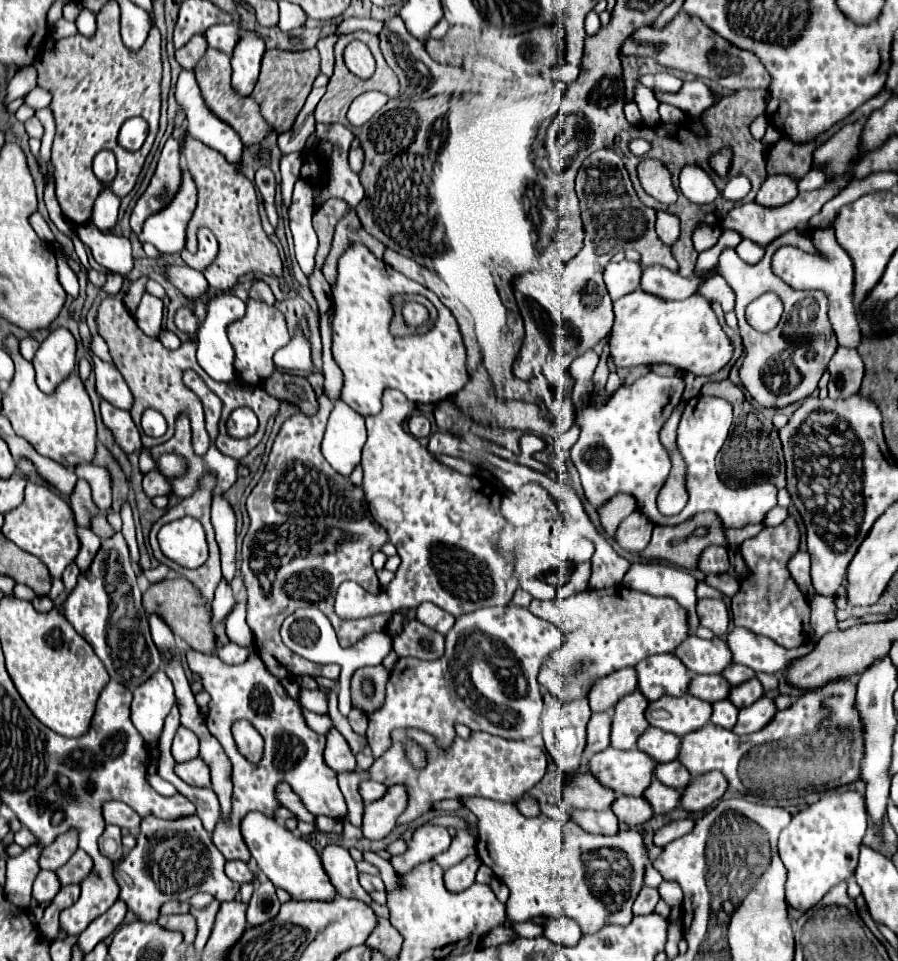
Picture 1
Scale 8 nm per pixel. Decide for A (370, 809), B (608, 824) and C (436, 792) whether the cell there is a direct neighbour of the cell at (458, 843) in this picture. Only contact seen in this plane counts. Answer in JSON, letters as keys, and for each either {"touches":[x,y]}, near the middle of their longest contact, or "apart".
{"A":"apart","B":"apart","C":"apart"}

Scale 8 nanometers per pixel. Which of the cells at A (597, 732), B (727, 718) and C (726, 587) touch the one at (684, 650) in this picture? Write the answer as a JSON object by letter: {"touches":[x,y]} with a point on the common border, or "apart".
{"A":"apart","B":"apart","C":"apart"}

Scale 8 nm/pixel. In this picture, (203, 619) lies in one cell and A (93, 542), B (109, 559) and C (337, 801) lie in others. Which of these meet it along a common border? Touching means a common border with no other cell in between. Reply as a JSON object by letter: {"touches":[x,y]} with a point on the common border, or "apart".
{"A":"apart","B":{"touches":[143,606]},"C":{"touches":[200,651]}}

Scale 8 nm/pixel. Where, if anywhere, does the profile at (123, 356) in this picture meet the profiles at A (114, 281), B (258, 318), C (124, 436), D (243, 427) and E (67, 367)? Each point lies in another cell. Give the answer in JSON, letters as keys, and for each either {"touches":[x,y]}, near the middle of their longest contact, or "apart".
{"A":{"touches":[111,294]},"B":{"touches":[249,382]},"C":{"touches":[136,428]},"D":{"touches":[247,436]},"E":"apart"}

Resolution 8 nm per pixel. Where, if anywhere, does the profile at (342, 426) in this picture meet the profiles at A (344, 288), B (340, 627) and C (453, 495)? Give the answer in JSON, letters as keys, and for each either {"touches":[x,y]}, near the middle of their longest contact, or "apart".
{"A":{"touches":[351,407]},"B":{"touches":[321,442]},"C":{"touches":[365,440]}}

